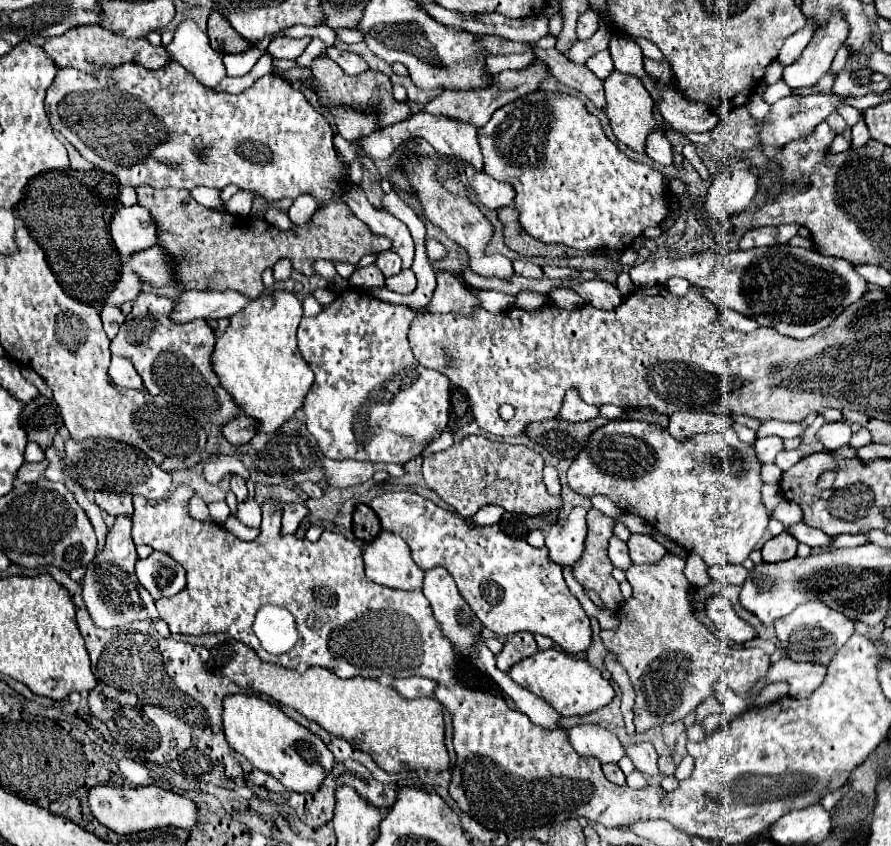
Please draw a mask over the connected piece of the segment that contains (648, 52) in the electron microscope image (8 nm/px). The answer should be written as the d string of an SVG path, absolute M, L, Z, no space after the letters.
M632 36L632 40L642 48L642 54L646 58L654 58L654 60L664 60L664 54L658 50L658 46L654 46L654 42L646 40L646 38L640 38L640 36Z

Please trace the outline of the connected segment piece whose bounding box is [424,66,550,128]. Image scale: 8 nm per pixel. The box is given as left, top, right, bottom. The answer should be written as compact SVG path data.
M528 66L524 70L504 70L500 74L492 76L492 82L488 86L482 86L480 90L442 90L440 96L436 96L432 102L426 104L426 112L430 114L444 114L448 118L456 118L462 122L470 122L474 126L484 126L492 114L506 106L508 102L514 102L520 96L526 96L534 90L538 90L538 84L550 76L550 72L544 66Z

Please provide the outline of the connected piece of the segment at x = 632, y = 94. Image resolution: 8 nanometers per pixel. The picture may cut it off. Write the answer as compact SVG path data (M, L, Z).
M614 70L606 80L604 80L604 94L606 94L606 116L610 120L610 126L614 130L614 136L624 142L628 148L642 152L646 134L654 128L658 128L656 120L652 118L652 98L648 90L644 90L644 84L636 76L620 74Z

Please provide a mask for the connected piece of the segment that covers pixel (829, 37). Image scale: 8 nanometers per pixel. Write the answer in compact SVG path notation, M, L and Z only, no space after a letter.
M832 14L832 18L816 30L802 56L784 68L782 80L792 90L814 86L830 70L836 50L844 44L844 38L848 38L848 22L844 22L844 14Z

